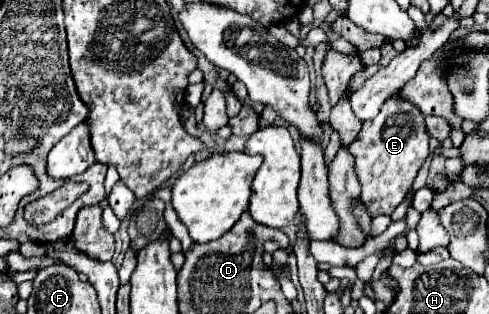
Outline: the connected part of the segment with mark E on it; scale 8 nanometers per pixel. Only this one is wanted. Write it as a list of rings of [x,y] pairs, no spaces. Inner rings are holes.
[[[392,95],[376,119],[362,123],[358,137],[350,145],[350,153],[356,157],[362,201],[368,205],[374,217],[390,215],[404,201],[418,175],[418,169],[430,155],[422,113],[418,113],[418,107],[410,105],[410,101],[402,101],[402,97]]]

